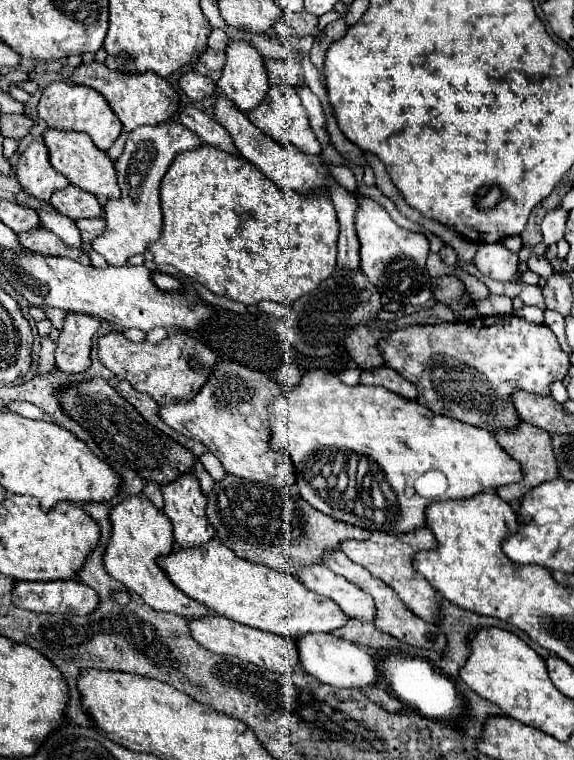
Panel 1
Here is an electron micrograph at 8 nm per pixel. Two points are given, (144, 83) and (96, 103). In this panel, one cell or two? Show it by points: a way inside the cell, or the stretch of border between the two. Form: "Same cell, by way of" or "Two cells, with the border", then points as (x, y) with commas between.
Two cells, with the border (69, 80), (75, 84), (87, 85), (103, 94), (109, 106), (111, 106), (111, 110), (113, 110), (121, 124), (123, 124), (124, 131)

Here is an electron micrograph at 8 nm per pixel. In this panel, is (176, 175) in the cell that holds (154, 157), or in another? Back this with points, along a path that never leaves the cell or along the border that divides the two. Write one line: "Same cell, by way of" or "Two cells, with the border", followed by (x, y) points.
Two cells, with the border (162, 212), (159, 190), (163, 176), (165, 176), (169, 166), (171, 166), (173, 160), (179, 154), (189, 150), (196, 150), (202, 145)

